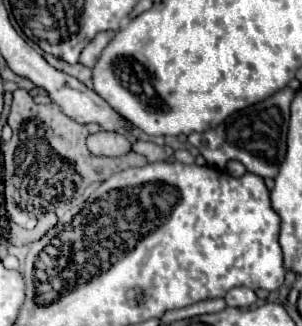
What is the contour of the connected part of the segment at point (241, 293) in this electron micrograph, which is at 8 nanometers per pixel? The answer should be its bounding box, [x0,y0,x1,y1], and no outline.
[225,286,257,308]

